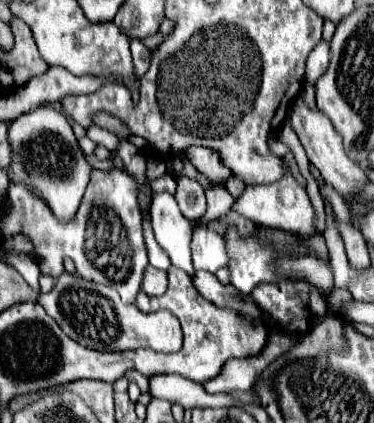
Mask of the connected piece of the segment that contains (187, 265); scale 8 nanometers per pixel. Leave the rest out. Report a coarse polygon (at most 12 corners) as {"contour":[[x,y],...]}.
{"contour":[[174,195],[152,199],[150,215],[158,245],[174,267],[192,275],[194,225]]}

